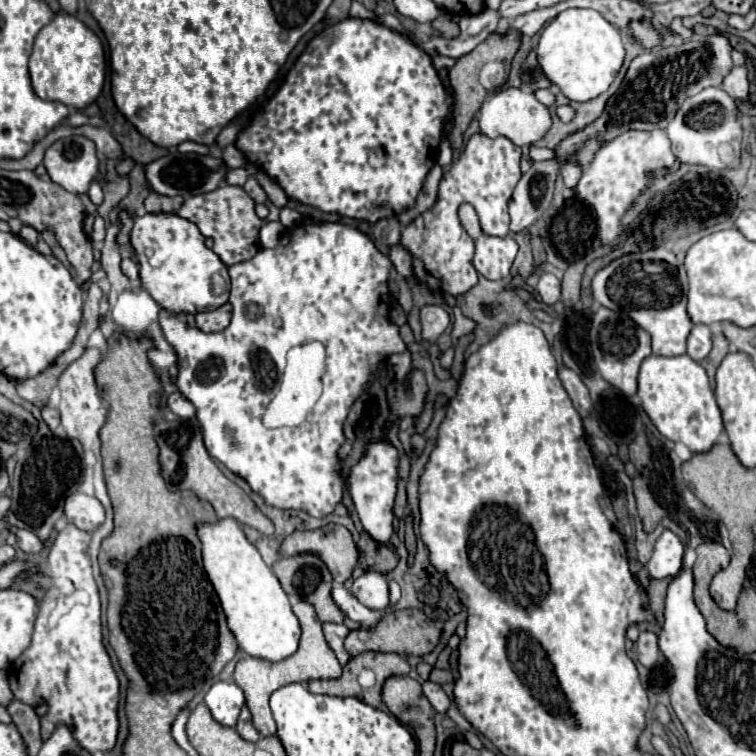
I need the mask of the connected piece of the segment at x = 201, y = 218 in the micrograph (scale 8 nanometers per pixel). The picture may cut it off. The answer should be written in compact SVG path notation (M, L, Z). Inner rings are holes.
M223 182L219 190L199 194L195 198L187 198L183 206L175 210L173 214L193 222L205 238L211 238L213 240L211 250L221 258L225 266L233 266L233 264L251 260L261 248L259 230L263 226L263 220L255 214L253 198L241 186L231 186Z

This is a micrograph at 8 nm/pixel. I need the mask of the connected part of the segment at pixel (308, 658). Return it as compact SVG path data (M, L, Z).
M299 602L293 606L301 626L303 626L303 638L299 642L299 650L281 660L281 662L269 662L269 660L263 660L263 658L253 658L253 656L247 656L243 660L237 662L235 666L235 682L243 688L245 692L245 700L247 700L247 706L253 714L253 724L255 728L259 730L261 736L271 736L277 732L275 728L275 720L273 720L273 714L271 714L271 706L269 706L269 698L275 690L291 684L291 682L309 682L309 680L323 680L323 678L339 678L343 668L335 656L335 652L331 650L331 646L327 644L325 640L325 634L323 634L323 622L317 618L317 612L315 608L309 604L309 602Z

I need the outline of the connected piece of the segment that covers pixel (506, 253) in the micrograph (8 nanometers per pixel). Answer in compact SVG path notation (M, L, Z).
M477 234L475 244L477 244L477 250L475 250L473 262L477 272L489 280L505 278L519 250L517 242L511 236L491 238L485 234Z

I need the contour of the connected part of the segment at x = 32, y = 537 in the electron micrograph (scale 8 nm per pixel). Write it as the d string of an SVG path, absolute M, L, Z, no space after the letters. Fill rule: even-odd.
M19 530L17 532L17 548L27 554L39 554L45 548L45 542L29 530Z

